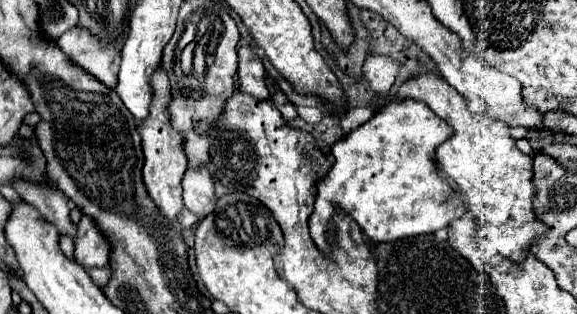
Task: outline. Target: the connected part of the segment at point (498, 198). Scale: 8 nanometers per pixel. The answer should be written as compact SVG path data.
M426 74L412 78L400 86L398 98L414 98L426 102L442 120L454 128L454 136L436 150L442 172L464 194L470 215L476 218L484 240L512 262L526 260L530 246L546 234L546 224L534 216L534 184L532 184L532 156L516 148L510 128L498 120L472 114L466 98L450 88L442 78Z

